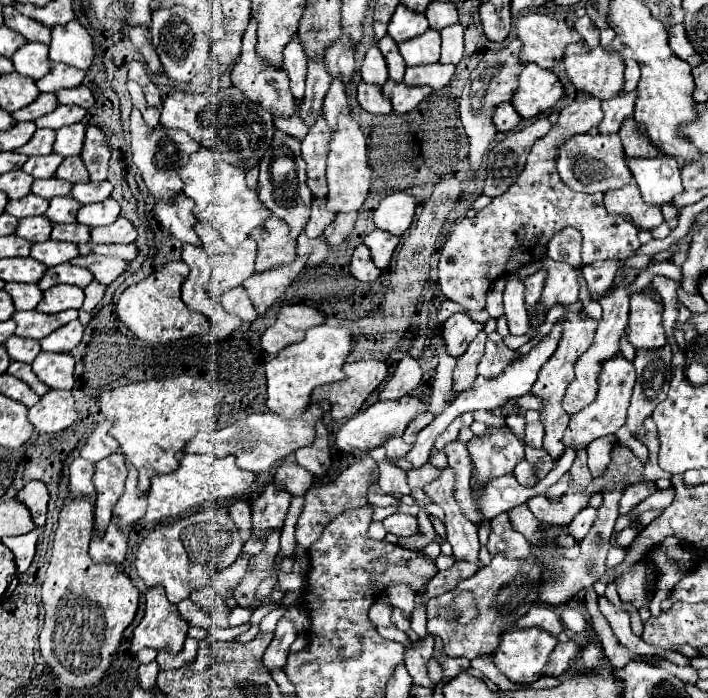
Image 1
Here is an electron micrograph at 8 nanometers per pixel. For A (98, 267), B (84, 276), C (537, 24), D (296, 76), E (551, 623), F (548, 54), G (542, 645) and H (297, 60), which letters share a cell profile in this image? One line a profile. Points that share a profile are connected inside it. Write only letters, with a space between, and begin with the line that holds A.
A
B
C F
D H
E
G

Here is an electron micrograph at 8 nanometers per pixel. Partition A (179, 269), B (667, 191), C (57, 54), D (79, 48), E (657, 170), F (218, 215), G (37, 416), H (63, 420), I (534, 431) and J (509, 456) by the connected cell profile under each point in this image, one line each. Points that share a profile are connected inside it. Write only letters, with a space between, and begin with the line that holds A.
A
B E
C D
F
G H
I
J

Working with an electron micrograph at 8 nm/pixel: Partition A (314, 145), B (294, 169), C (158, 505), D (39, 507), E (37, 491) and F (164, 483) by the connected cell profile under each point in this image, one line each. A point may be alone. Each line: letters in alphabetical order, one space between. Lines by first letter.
A
B
C F
D E

